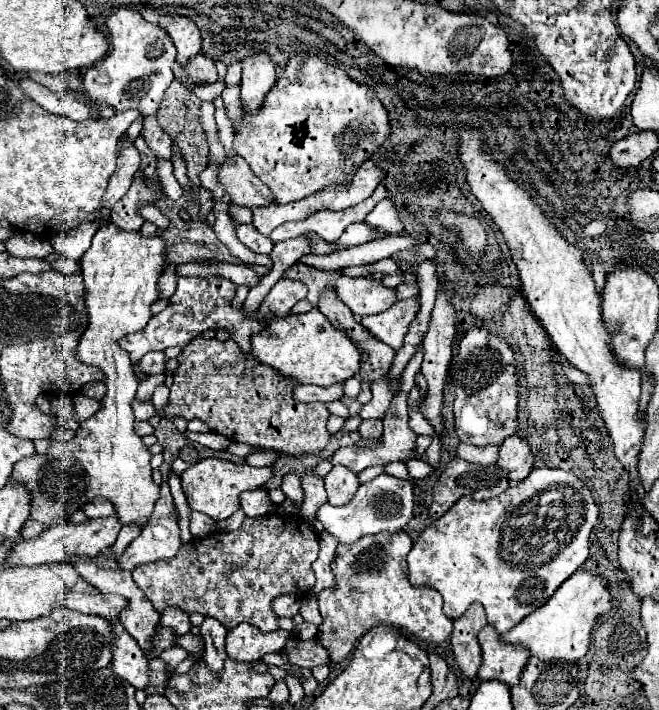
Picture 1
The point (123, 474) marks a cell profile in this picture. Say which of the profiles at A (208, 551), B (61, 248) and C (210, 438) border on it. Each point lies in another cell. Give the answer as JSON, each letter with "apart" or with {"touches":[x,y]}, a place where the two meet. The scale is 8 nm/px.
{"A":"apart","B":{"touches":[90,244]},"C":"apart"}

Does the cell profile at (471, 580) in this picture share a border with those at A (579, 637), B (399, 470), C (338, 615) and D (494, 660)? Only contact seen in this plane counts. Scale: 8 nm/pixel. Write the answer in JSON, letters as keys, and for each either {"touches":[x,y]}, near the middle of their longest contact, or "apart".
{"A":{"touches":[543,603]},"B":"apart","C":{"touches":[425,585]},"D":{"touches":[492,628]}}

